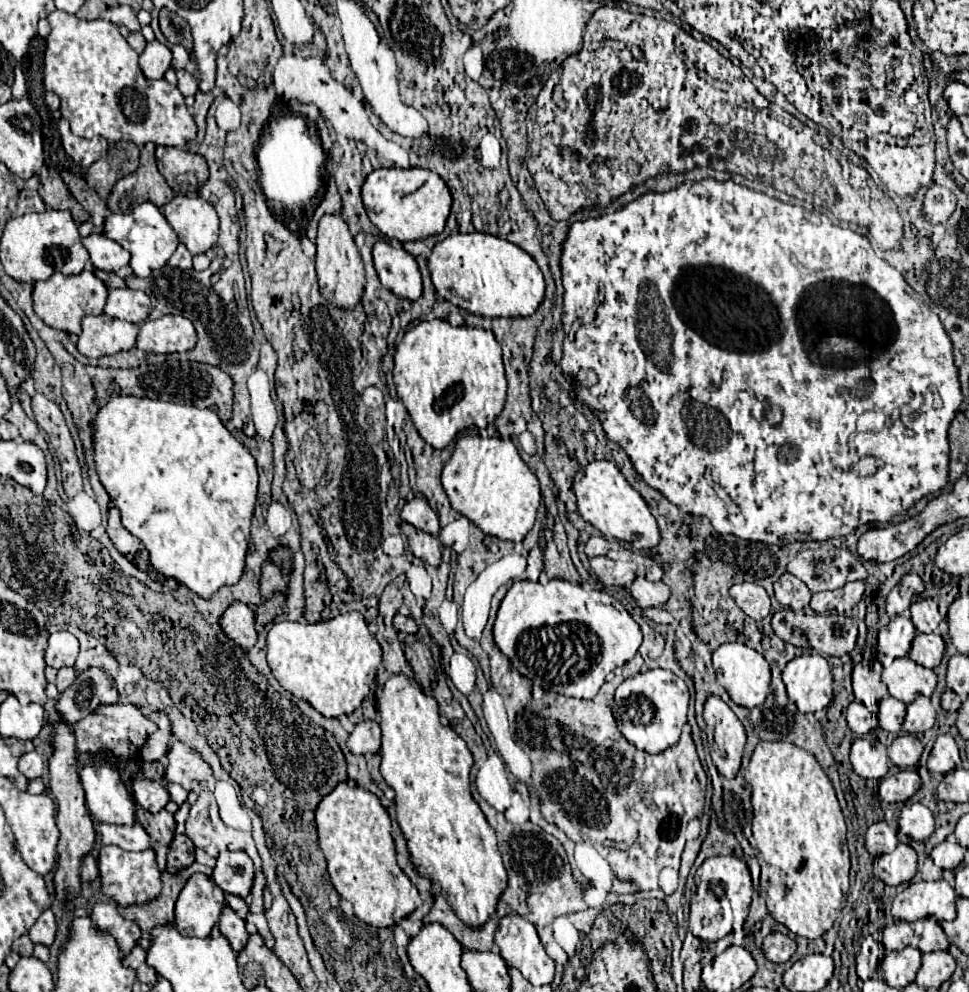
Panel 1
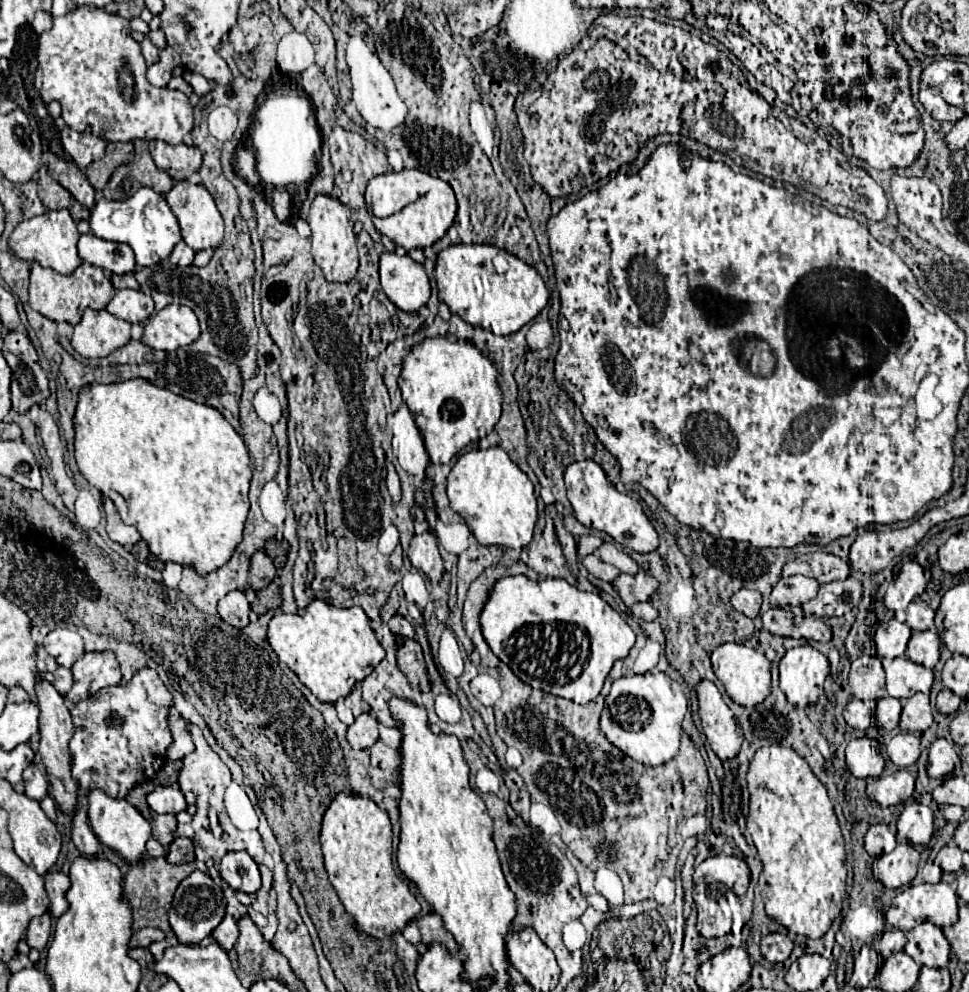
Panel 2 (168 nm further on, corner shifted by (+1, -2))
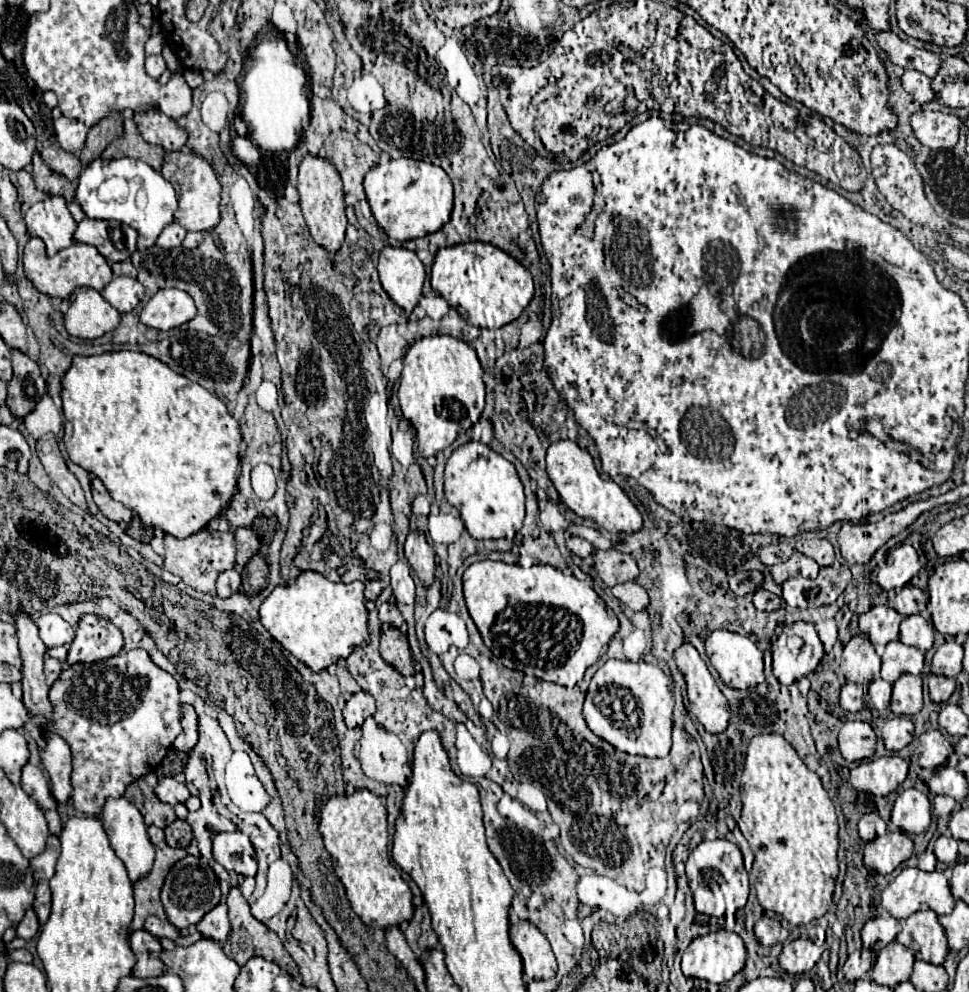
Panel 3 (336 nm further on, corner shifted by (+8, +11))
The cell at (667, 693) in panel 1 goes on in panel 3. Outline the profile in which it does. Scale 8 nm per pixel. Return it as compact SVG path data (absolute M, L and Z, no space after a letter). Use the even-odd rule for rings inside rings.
M609 659L591 677L583 703L583 717L597 737L605 739L619 751L643 757L665 757L671 749L673 705L673 681L657 665Z

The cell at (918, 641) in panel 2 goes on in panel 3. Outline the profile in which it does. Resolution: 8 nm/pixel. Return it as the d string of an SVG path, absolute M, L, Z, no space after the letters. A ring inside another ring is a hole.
M909 615L901 621L901 643L913 645L919 651L929 651L933 647L933 625L927 623L921 615Z

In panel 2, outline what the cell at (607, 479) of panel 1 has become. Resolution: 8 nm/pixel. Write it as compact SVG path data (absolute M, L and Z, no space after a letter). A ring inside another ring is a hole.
M594 460L574 462L564 470L564 482L568 488L568 500L574 508L574 516L578 518L580 524L606 532L624 548L640 552L640 554L652 552L658 548L658 534L656 534L654 526L650 524L650 520L646 518L642 506L634 498L630 498L614 488L610 484L610 480L606 478L600 464L596 464Z

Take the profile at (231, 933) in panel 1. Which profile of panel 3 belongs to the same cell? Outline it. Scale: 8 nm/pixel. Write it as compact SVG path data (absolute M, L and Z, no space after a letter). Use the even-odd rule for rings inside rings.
M219 903L215 909L211 909L197 925L195 929L205 937L219 943L227 941L229 935L229 917L227 917L227 905Z

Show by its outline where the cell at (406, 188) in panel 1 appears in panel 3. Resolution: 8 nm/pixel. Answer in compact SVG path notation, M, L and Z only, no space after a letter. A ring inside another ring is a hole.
M407 157L381 163L365 175L363 185L365 185L367 201L371 205L371 211L379 227L383 227L383 231L389 237L401 243L439 231L451 217L451 209L453 209L451 179L441 167L433 163L407 159Z

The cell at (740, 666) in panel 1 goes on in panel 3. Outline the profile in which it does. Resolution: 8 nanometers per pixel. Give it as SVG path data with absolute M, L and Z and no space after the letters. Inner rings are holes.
M725 629L713 631L705 641L705 651L727 687L755 689L765 681L763 653L749 637Z

